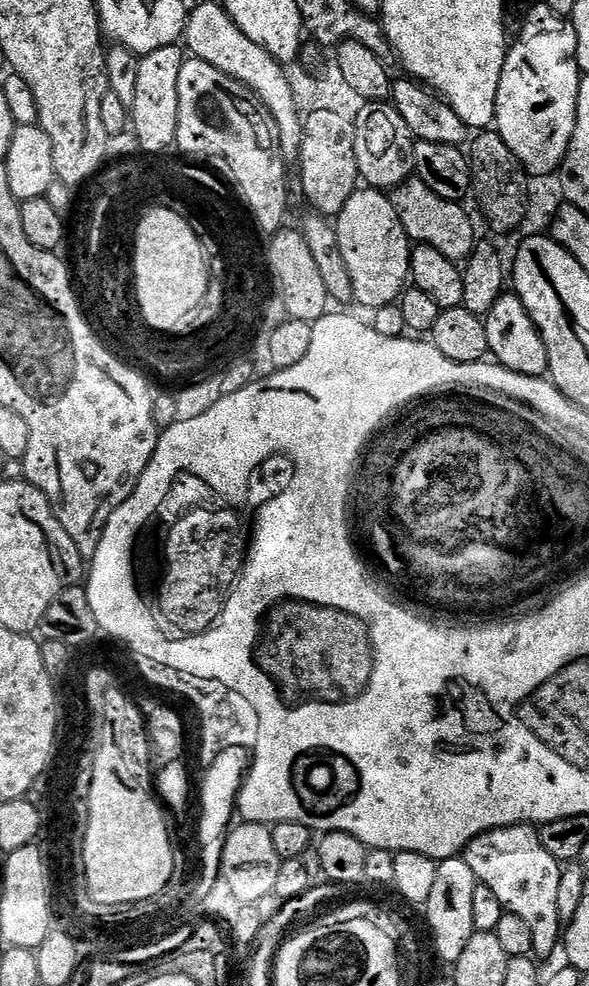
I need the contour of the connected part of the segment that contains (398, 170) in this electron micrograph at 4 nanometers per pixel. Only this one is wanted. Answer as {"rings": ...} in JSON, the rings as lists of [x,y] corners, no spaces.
{"rings":[[[372,102],[354,116],[354,154],[363,183],[377,190],[395,190],[413,175],[414,137],[395,107]]]}

